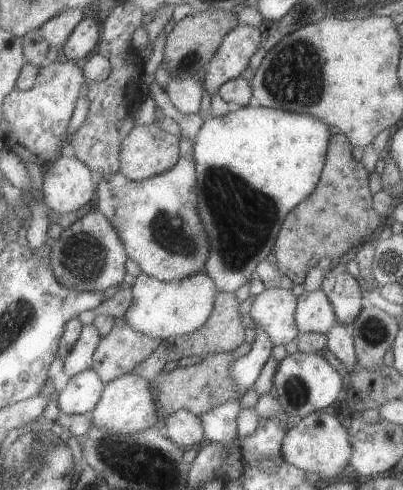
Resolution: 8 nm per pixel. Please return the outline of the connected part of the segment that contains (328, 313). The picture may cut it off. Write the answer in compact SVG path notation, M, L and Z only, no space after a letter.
M322 287L317 291L304 292L299 301L296 319L301 332L327 335L333 330L338 317Z

